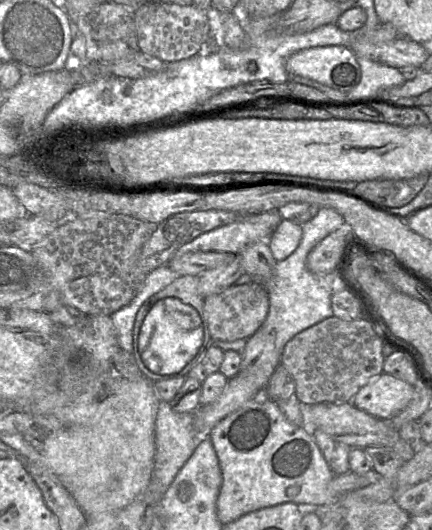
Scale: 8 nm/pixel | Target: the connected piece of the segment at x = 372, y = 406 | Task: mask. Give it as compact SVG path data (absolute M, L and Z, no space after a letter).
M381 373L355 394L351 404L373 417L388 420L408 405L414 392L415 386Z

